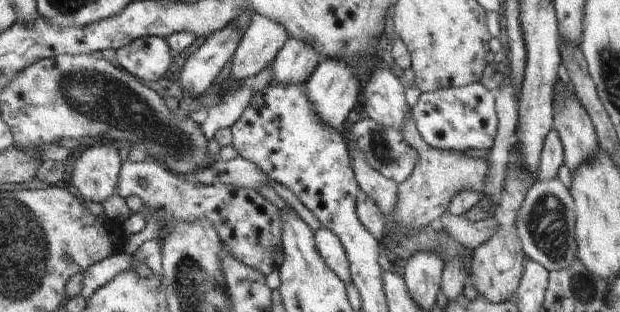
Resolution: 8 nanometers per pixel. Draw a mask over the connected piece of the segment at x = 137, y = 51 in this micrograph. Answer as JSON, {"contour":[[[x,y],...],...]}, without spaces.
{"contour":[[[159,36],[139,38],[117,50],[117,61],[135,78],[158,81],[169,71],[174,53]]]}

